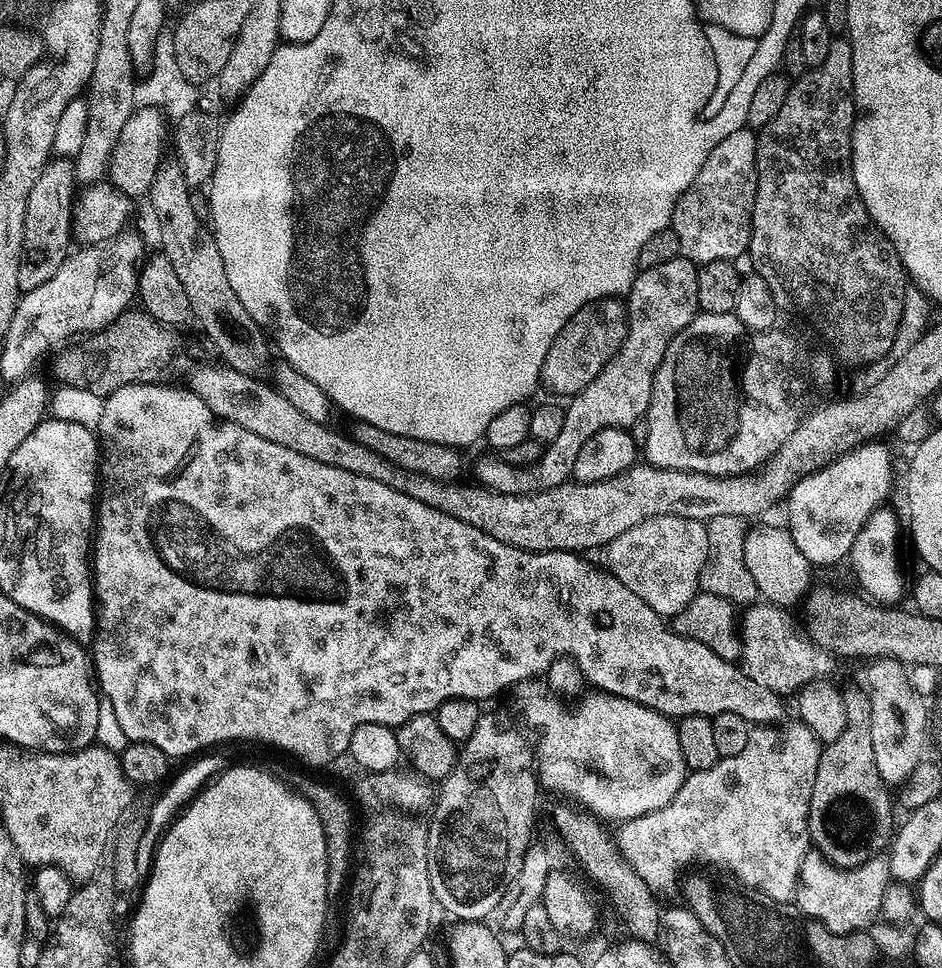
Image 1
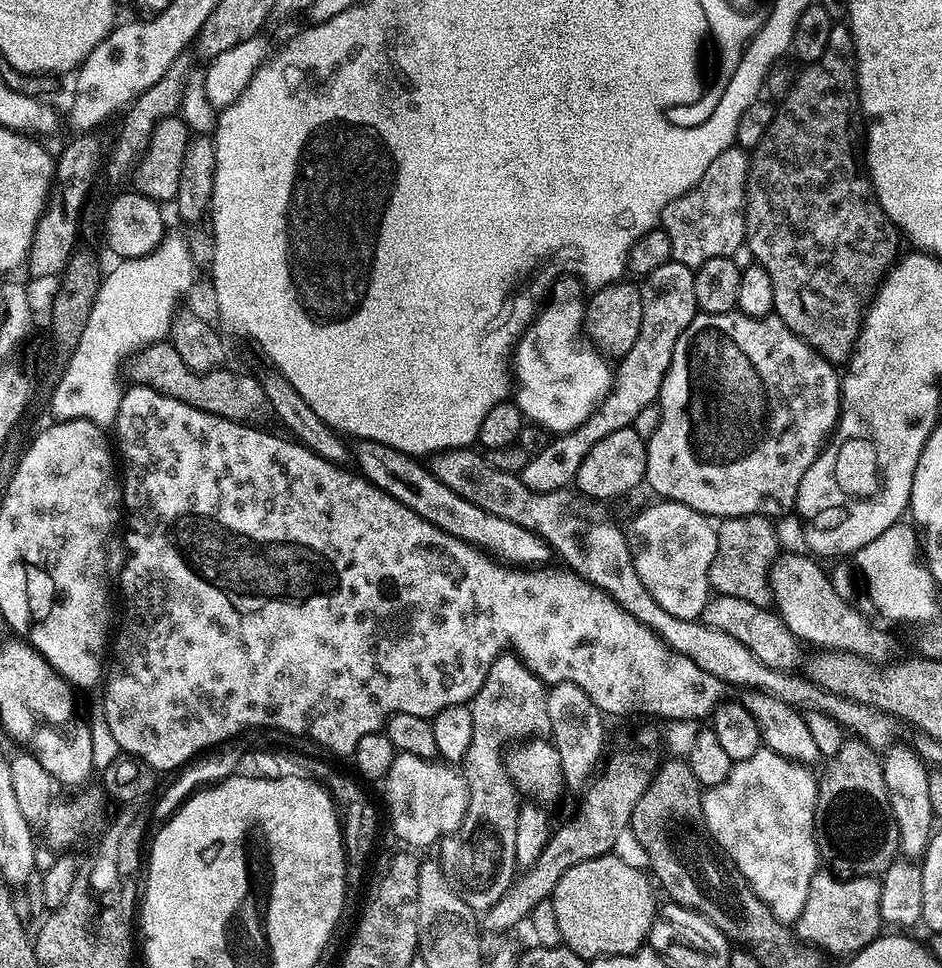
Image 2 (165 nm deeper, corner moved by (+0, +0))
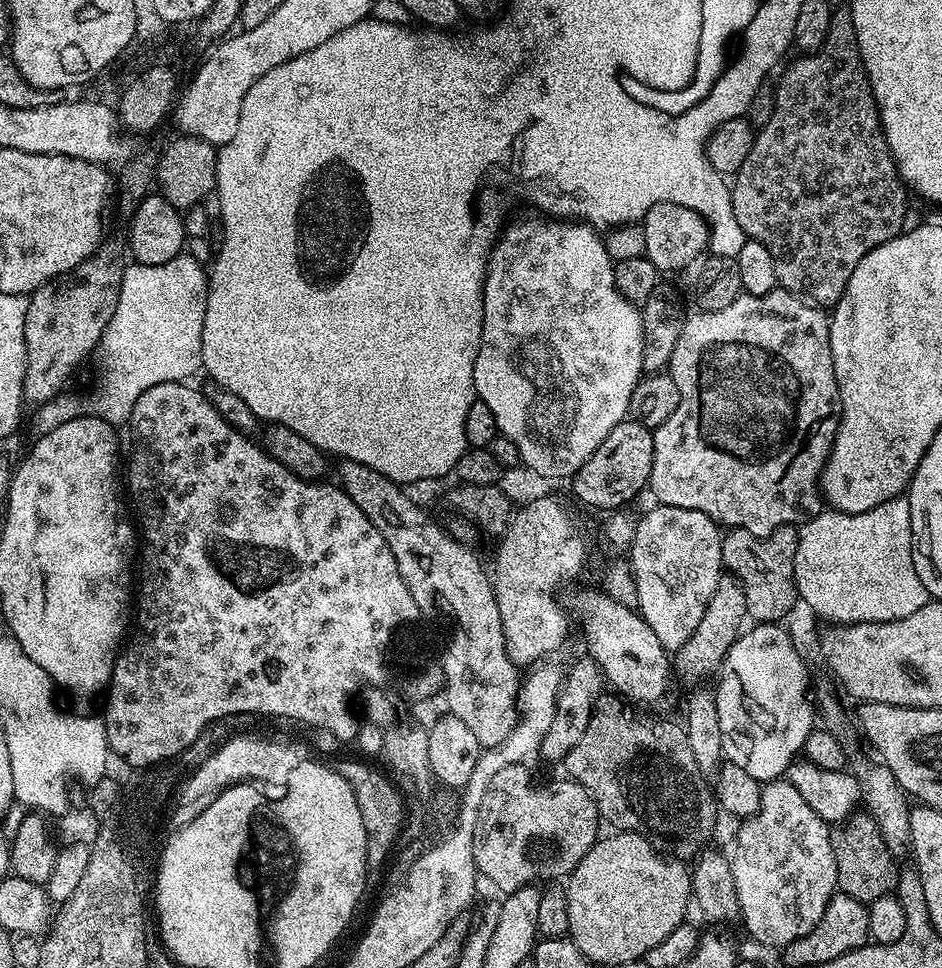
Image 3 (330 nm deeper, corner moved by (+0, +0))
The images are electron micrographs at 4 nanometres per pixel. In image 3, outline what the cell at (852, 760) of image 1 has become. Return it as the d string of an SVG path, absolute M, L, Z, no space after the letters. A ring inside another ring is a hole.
M867 811L853 812L843 824L833 827L830 835L836 863L836 887L839 891L858 902L870 905L895 889L897 861L893 860L890 850L886 850L886 842L882 840L874 818Z

